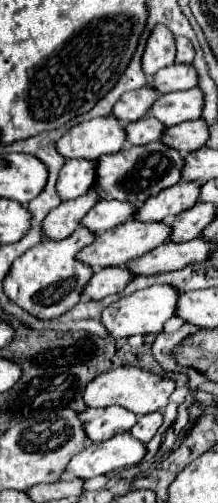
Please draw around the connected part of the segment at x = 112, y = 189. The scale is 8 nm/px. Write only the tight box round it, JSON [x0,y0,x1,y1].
[96,141,184,207]

